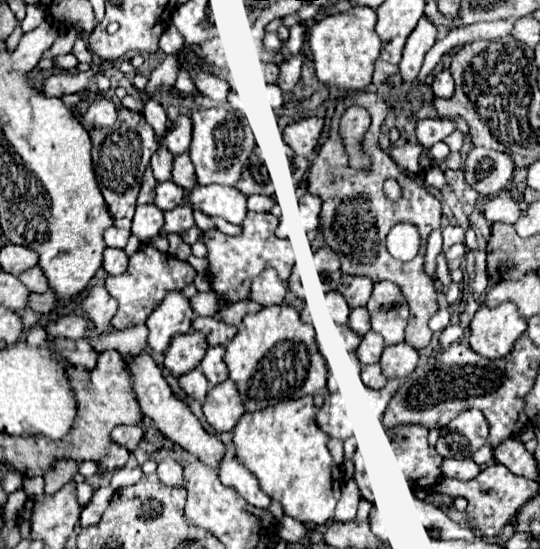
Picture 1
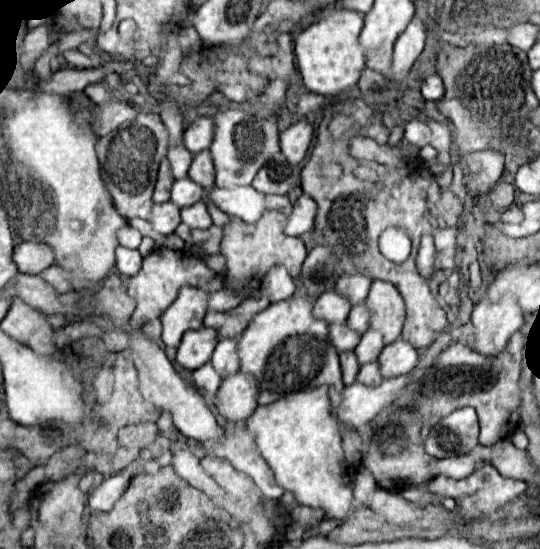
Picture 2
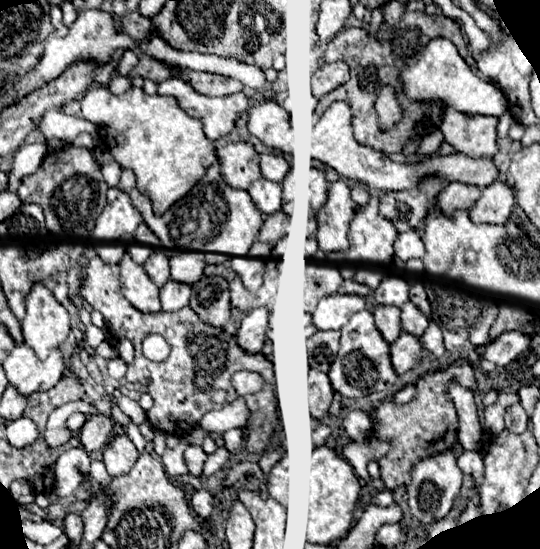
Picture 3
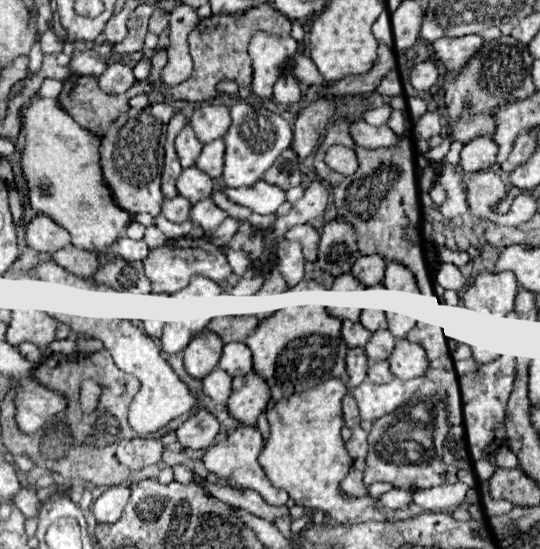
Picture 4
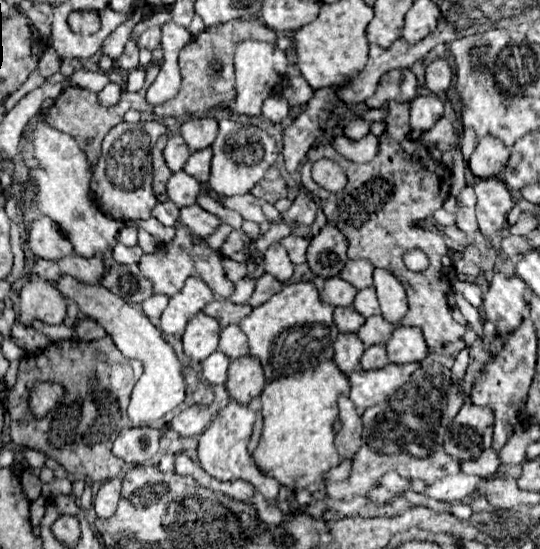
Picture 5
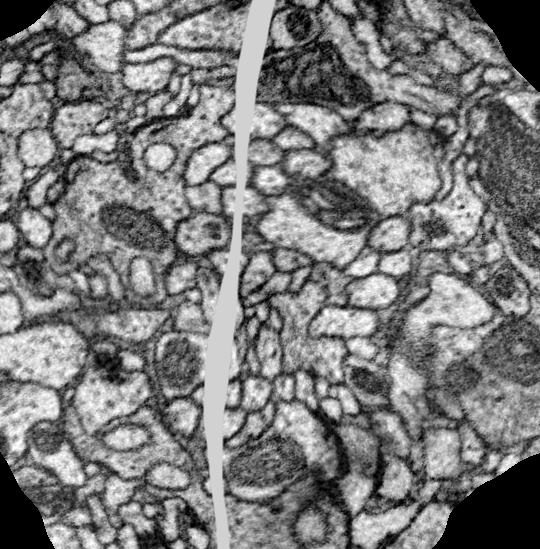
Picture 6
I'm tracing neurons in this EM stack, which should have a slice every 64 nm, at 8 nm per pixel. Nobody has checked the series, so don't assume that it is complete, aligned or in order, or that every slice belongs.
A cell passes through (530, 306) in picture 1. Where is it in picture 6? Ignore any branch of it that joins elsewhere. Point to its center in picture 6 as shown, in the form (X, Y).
(104, 45)

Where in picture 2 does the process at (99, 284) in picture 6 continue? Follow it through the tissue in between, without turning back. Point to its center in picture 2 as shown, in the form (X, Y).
(379, 133)

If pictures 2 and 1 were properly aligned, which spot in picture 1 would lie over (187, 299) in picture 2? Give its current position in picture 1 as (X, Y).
(175, 301)

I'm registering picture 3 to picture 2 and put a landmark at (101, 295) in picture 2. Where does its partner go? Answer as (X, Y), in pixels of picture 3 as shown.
(417, 197)

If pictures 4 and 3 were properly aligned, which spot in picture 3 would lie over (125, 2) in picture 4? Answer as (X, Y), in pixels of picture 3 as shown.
(532, 428)

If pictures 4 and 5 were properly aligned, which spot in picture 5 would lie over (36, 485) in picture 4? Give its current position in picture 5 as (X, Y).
(40, 479)

